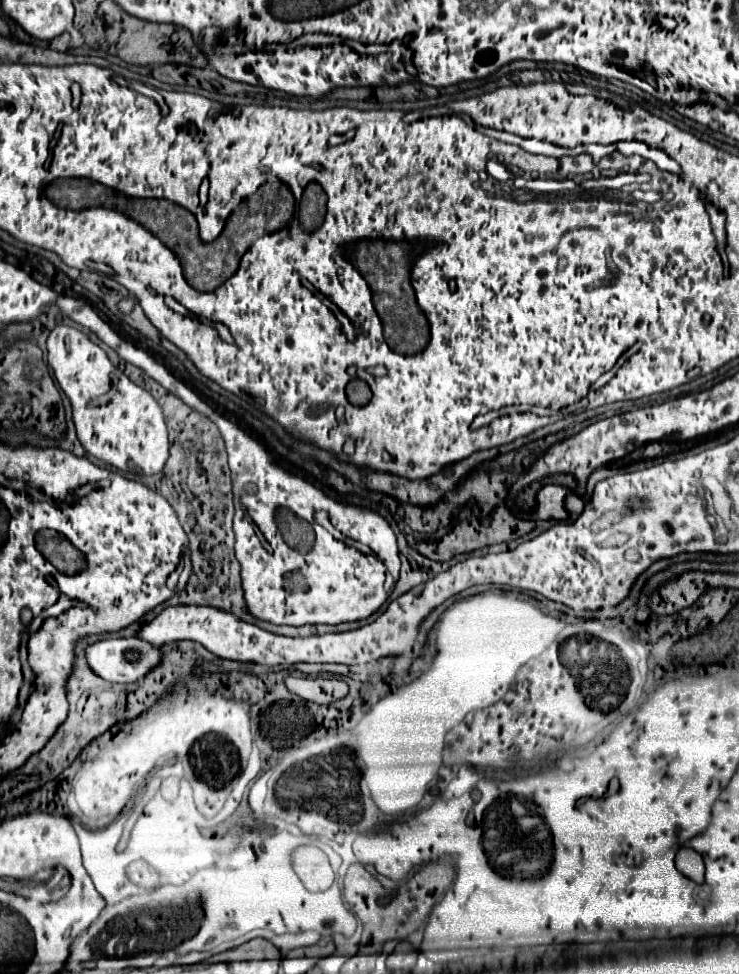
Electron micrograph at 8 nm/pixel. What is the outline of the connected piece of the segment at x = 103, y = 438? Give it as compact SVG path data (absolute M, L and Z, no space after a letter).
M57 326L47 338L47 352L54 379L73 406L73 422L83 448L123 472L137 468L145 474L161 472L169 458L169 440L155 398L115 368L107 354L77 328Z

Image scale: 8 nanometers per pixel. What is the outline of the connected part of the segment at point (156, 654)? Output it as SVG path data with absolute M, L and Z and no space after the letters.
M107 638L95 642L87 648L87 660L93 672L97 672L107 682L137 682L145 678L153 668L157 668L163 660L163 646L155 646L145 642L143 638Z

